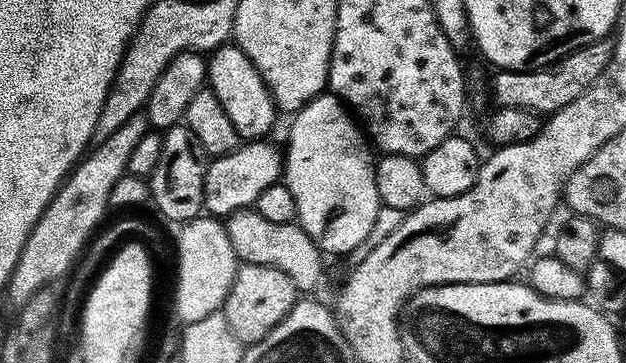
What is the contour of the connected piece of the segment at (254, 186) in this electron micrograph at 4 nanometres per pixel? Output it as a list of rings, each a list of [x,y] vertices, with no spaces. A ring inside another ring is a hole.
[[[247,141],[228,155],[213,157],[208,164],[203,187],[203,209],[214,218],[226,218],[230,213],[253,207],[258,194],[279,183],[283,175],[283,153],[269,141]]]

